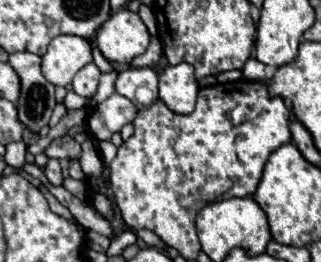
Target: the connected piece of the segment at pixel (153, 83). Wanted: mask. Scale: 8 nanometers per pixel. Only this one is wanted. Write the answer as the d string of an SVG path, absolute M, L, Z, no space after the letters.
M130 66L130 68L122 70L120 76L118 76L118 80L116 80L116 92L122 94L122 96L126 96L128 100L132 100L138 110L144 108L134 98L136 88L140 88L140 86L150 88L154 92L154 100L158 100L158 74L152 68L134 68L134 66Z

